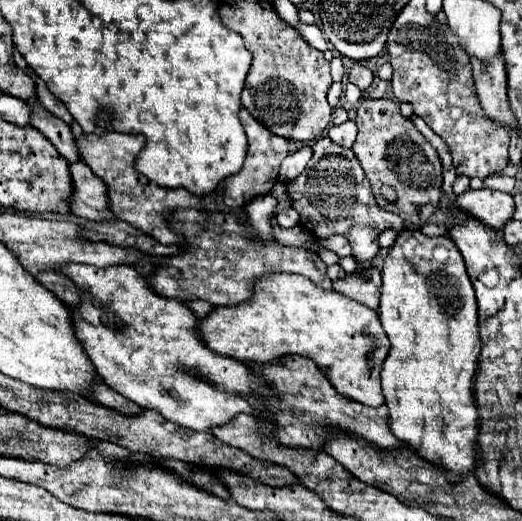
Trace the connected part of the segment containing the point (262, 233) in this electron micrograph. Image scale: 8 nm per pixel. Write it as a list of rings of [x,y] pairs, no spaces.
[[[264,194],[264,196],[256,196],[248,206],[248,218],[252,222],[254,234],[260,240],[272,240],[272,226],[270,226],[270,214],[276,208],[276,198],[272,194]]]

